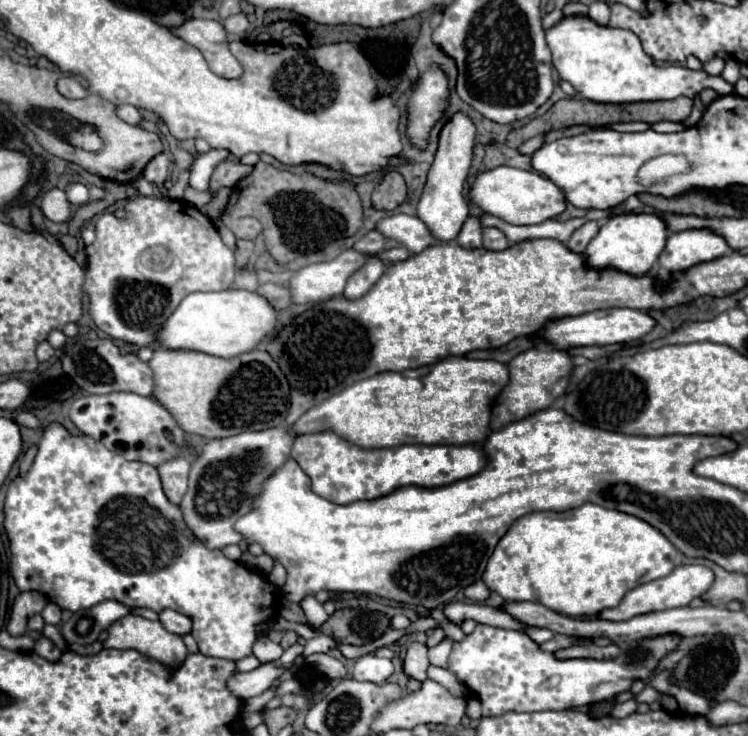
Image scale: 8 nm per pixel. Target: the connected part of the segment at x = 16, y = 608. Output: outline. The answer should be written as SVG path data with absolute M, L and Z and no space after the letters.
M20 592L12 604L10 622L6 624L6 630L14 636L26 632L26 622L30 616L40 614L42 608L48 604L48 598L40 592Z

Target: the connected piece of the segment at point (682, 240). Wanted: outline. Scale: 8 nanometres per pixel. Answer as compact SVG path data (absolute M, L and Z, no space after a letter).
M690 228L671 233L656 266L658 284L668 282L670 272L686 270L694 264L708 262L730 252L732 248L728 246L728 242L708 228Z

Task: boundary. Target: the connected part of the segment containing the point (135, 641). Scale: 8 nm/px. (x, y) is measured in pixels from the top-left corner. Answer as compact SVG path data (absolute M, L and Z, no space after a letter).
M132 614L116 620L108 628L104 648L118 648L118 650L134 648L166 666L172 666L174 662L174 668L178 668L188 656L188 648L184 646L182 636L164 630L160 622L152 622Z

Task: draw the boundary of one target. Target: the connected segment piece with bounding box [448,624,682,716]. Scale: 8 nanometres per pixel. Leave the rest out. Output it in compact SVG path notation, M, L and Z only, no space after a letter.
M478 624L472 634L454 644L448 670L478 694L482 716L568 710L604 702L620 692L628 692L634 680L650 680L656 674L660 660L674 652L680 642L680 634L662 634L632 642L628 650L612 660L556 660L550 652L540 652L538 644L524 632Z

